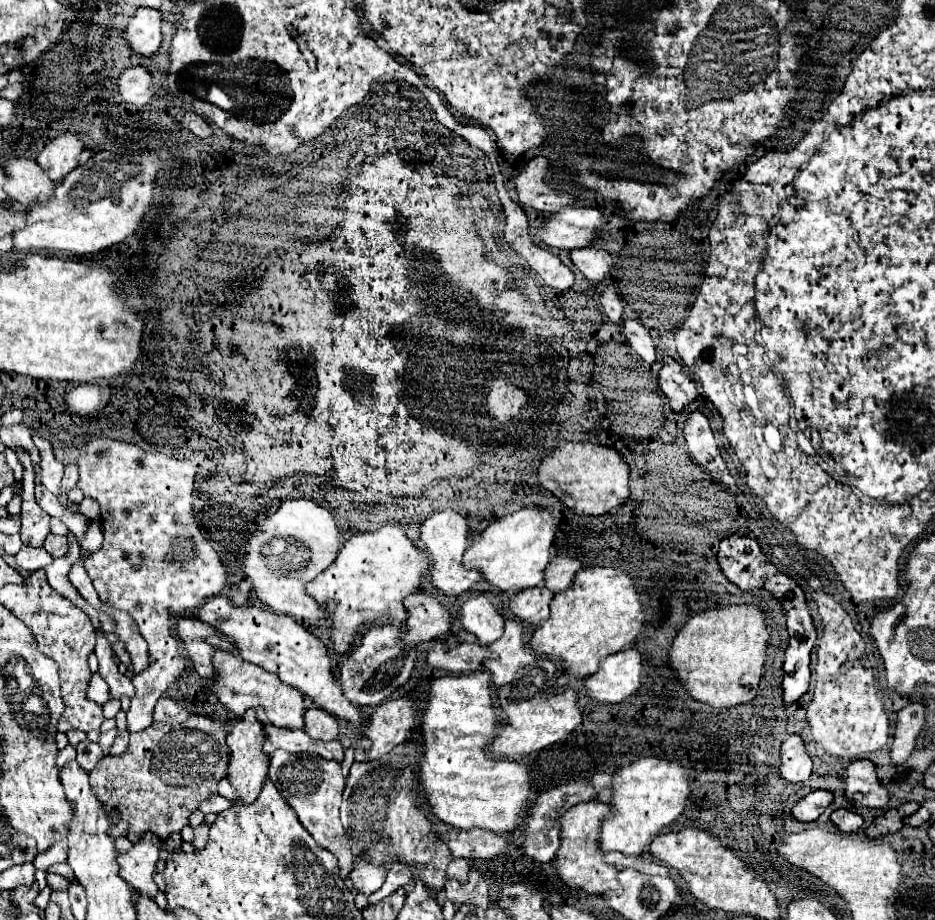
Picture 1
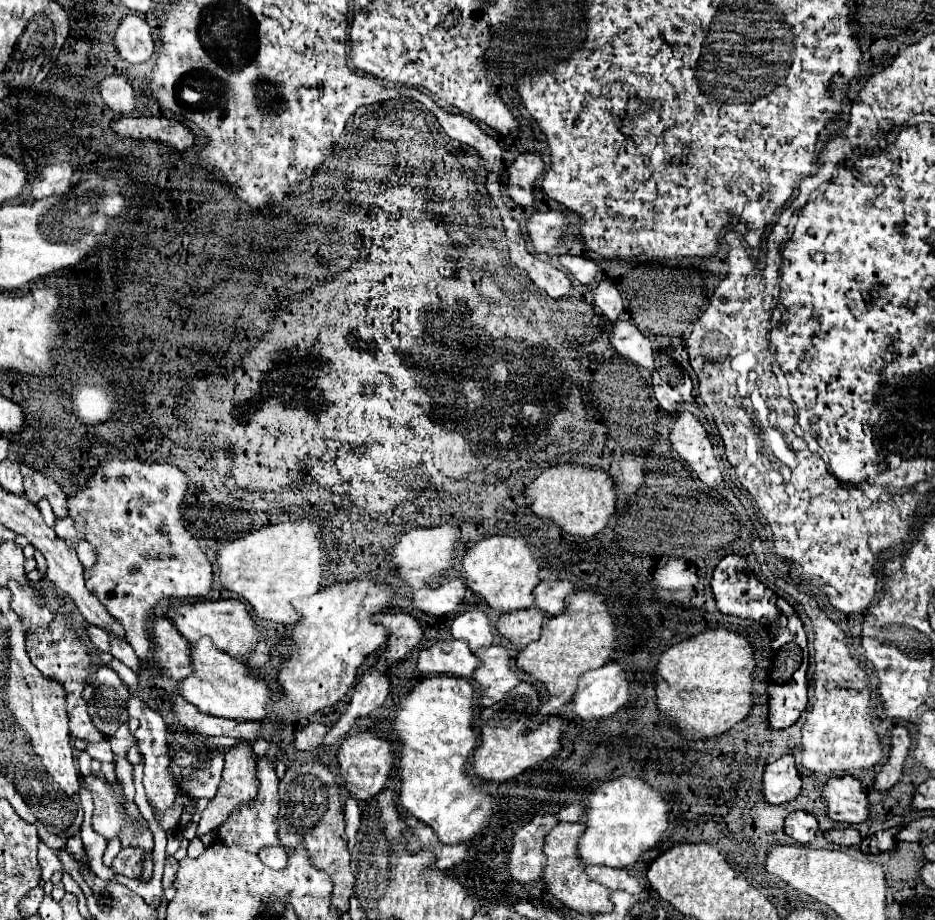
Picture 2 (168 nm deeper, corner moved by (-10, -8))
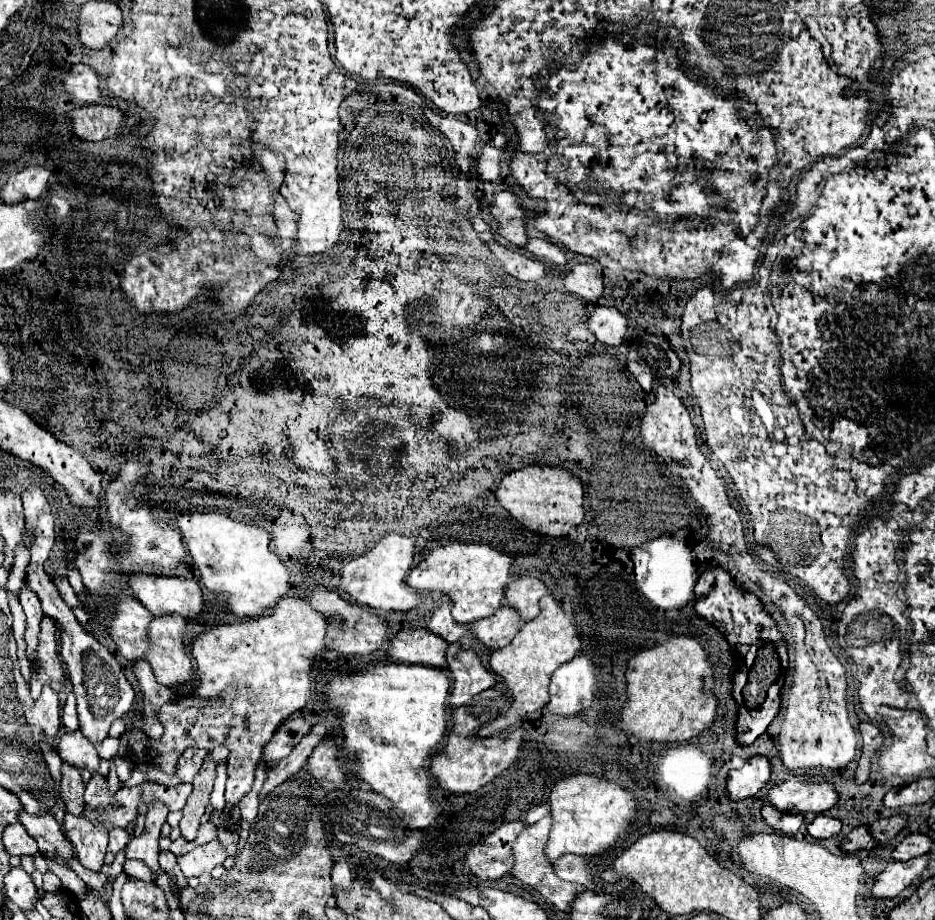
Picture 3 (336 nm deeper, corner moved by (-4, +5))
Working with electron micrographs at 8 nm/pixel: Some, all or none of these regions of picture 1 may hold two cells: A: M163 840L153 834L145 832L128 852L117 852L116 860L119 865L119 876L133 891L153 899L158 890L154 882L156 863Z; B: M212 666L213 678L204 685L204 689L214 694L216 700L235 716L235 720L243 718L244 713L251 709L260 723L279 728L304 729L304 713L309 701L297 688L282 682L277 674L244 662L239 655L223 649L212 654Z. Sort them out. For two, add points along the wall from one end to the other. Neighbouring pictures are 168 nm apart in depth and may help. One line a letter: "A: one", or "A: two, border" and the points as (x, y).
A: one
B: one

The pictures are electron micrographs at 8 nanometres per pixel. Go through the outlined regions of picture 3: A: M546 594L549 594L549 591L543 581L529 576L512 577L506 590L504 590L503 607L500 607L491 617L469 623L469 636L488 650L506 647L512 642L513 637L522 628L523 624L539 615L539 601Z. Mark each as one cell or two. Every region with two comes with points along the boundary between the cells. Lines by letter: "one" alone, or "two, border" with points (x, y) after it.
A: two, border (503, 606), (507, 605), (513, 608), (523, 623)

